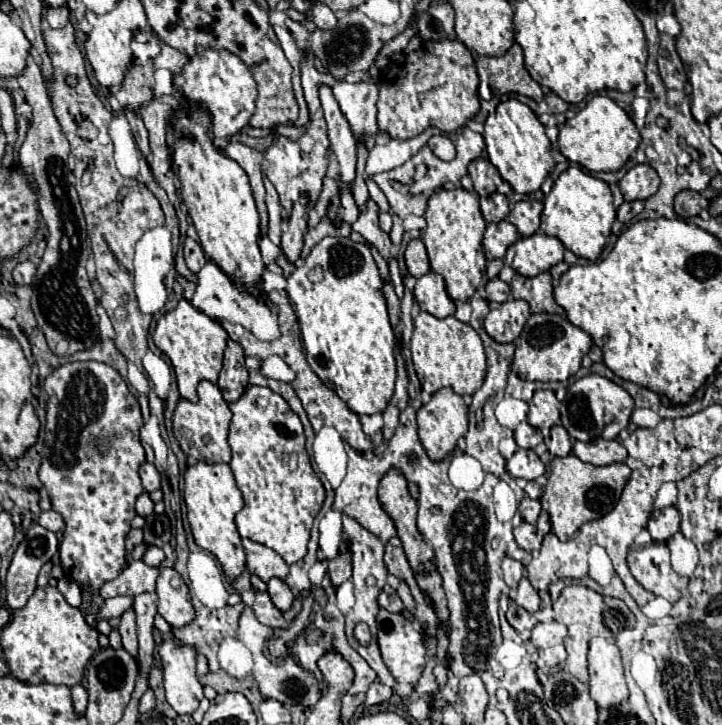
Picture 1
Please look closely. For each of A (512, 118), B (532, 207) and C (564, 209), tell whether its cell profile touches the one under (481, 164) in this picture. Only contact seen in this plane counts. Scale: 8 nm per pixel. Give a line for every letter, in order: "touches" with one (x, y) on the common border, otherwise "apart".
A: touches (494, 166)
B: apart
C: apart

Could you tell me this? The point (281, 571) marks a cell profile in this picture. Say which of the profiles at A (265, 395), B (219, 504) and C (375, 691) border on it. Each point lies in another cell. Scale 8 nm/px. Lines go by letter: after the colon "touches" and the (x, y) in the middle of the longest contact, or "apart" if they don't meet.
A: touches (268, 547)
B: touches (244, 552)
C: apart

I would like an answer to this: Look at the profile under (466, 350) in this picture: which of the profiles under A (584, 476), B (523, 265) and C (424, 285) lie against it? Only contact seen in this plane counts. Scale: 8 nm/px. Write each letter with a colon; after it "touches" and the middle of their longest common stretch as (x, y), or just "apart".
A: apart
B: apart
C: touches (434, 315)

